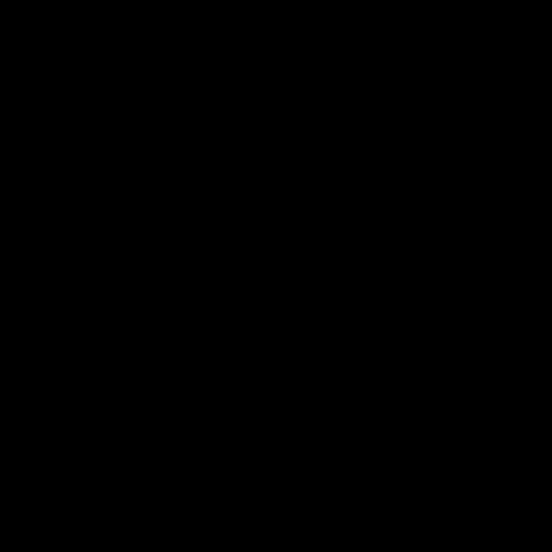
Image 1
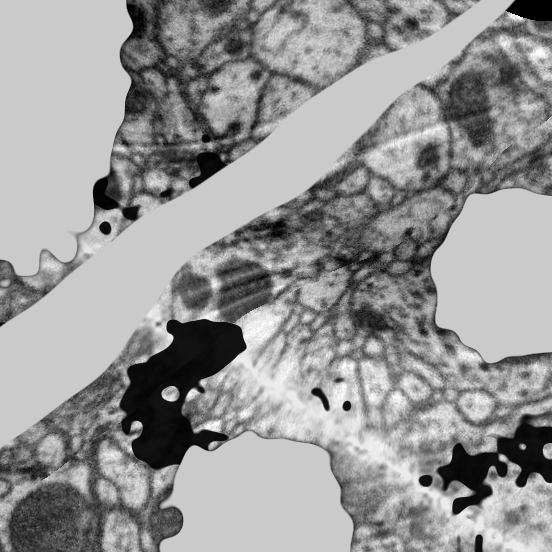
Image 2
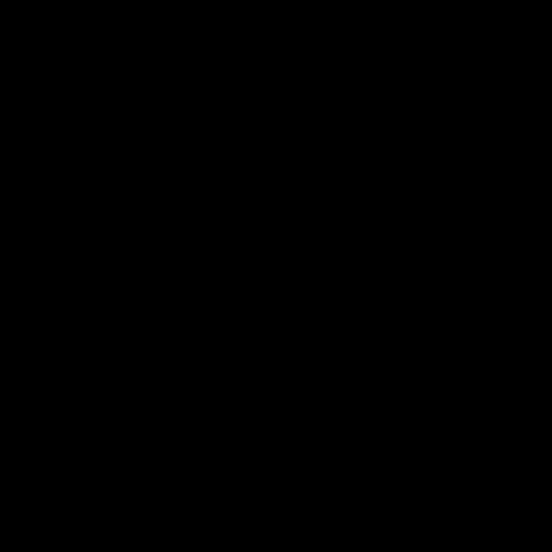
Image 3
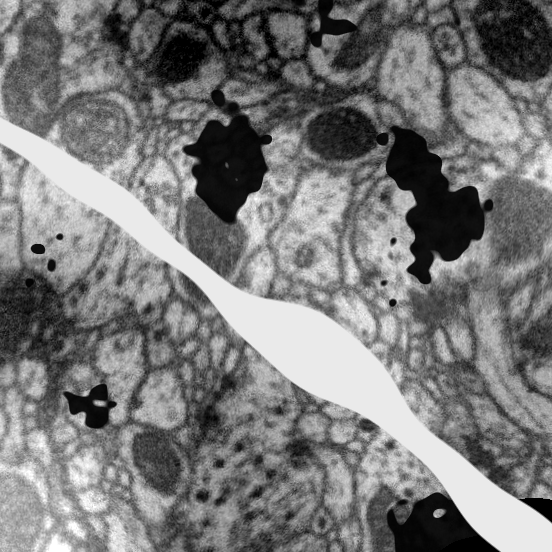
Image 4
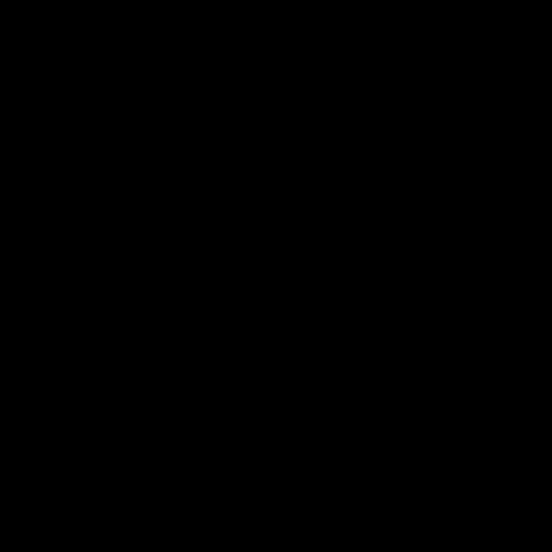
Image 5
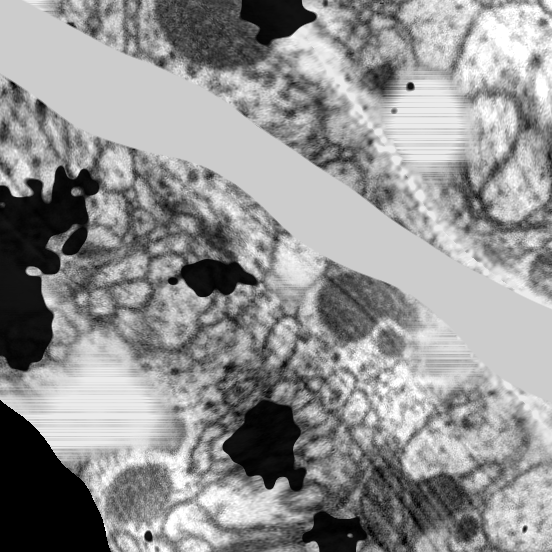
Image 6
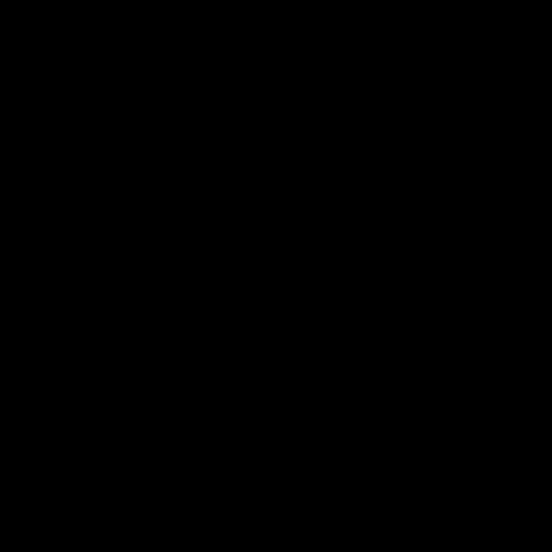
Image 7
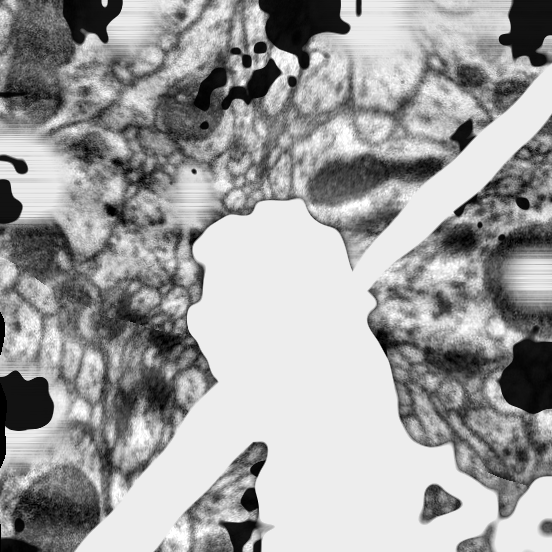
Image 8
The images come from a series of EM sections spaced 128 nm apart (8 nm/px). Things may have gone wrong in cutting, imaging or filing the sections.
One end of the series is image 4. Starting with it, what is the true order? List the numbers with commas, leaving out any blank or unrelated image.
4, 8, 6, 2

